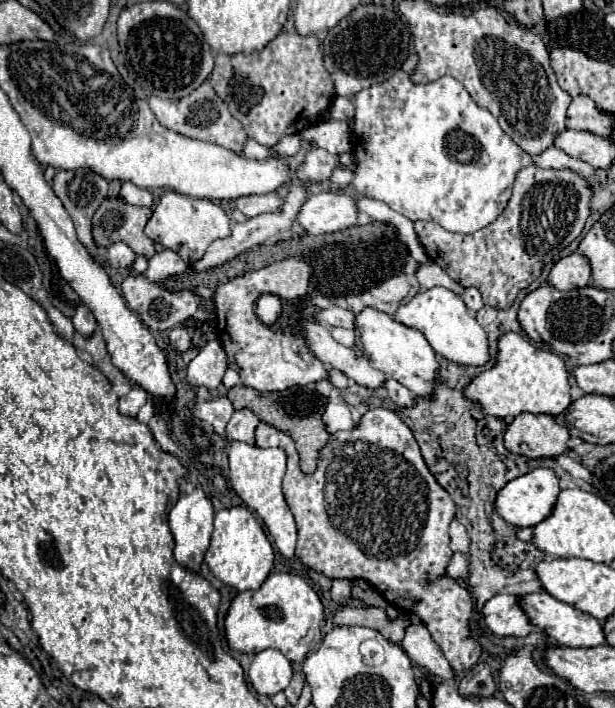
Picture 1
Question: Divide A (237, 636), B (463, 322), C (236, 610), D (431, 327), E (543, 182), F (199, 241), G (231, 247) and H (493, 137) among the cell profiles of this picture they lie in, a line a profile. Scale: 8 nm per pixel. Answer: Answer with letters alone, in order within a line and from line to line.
A C
B D
E
F
G
H

